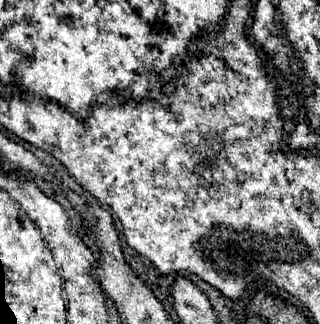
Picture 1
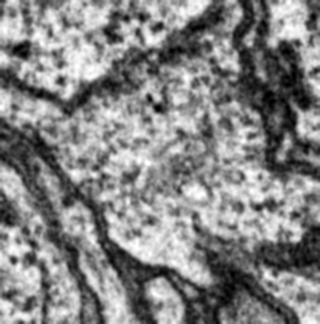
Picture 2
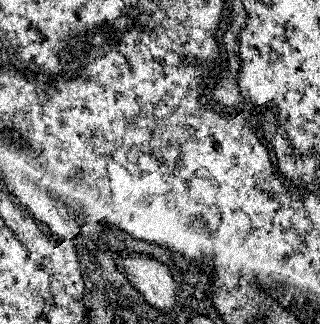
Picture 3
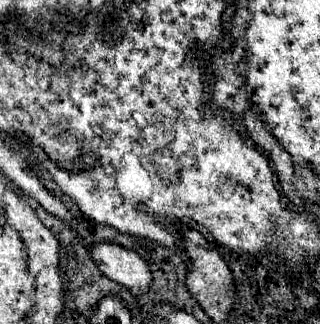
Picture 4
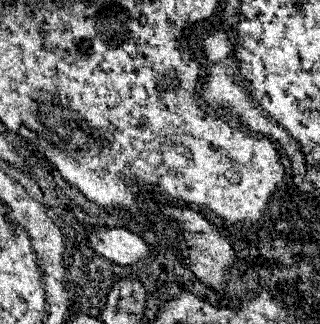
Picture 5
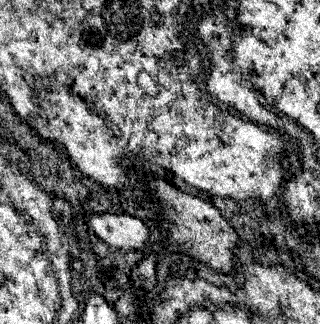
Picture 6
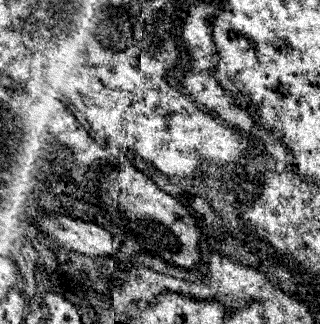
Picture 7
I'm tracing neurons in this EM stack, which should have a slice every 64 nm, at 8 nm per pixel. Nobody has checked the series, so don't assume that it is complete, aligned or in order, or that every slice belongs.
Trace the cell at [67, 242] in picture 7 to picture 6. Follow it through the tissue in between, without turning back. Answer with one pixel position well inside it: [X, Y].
[123, 232]

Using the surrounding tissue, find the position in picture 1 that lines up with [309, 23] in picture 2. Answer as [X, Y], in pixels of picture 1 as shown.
[313, 13]

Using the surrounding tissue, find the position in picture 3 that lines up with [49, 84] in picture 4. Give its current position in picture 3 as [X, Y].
[36, 86]

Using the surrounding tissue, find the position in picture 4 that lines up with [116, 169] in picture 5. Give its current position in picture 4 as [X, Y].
[108, 176]

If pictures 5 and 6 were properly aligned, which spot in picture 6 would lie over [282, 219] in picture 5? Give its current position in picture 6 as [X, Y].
[296, 209]

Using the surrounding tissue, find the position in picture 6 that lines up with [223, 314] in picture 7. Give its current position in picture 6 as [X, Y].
[253, 309]

